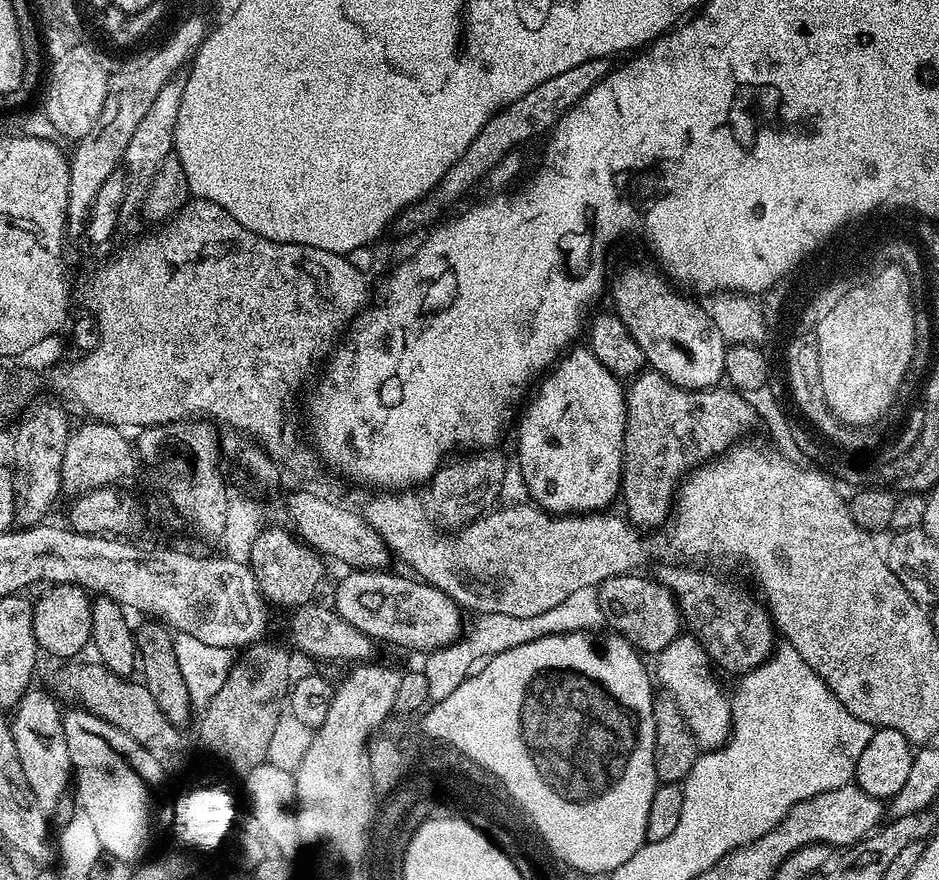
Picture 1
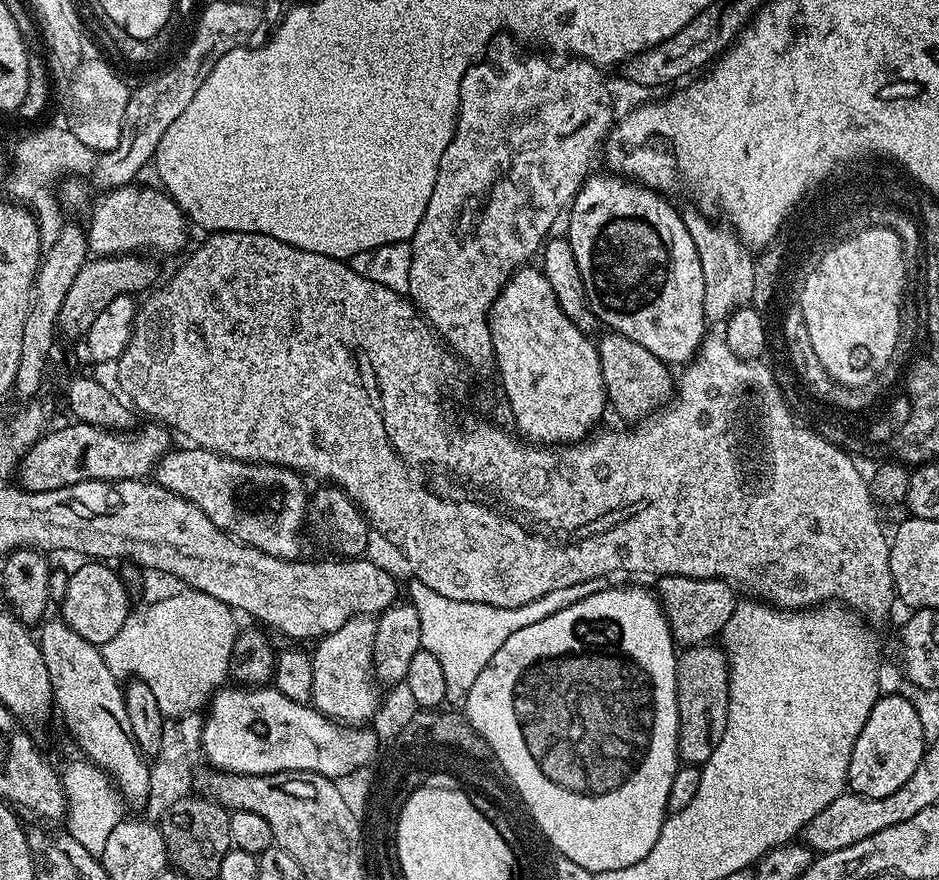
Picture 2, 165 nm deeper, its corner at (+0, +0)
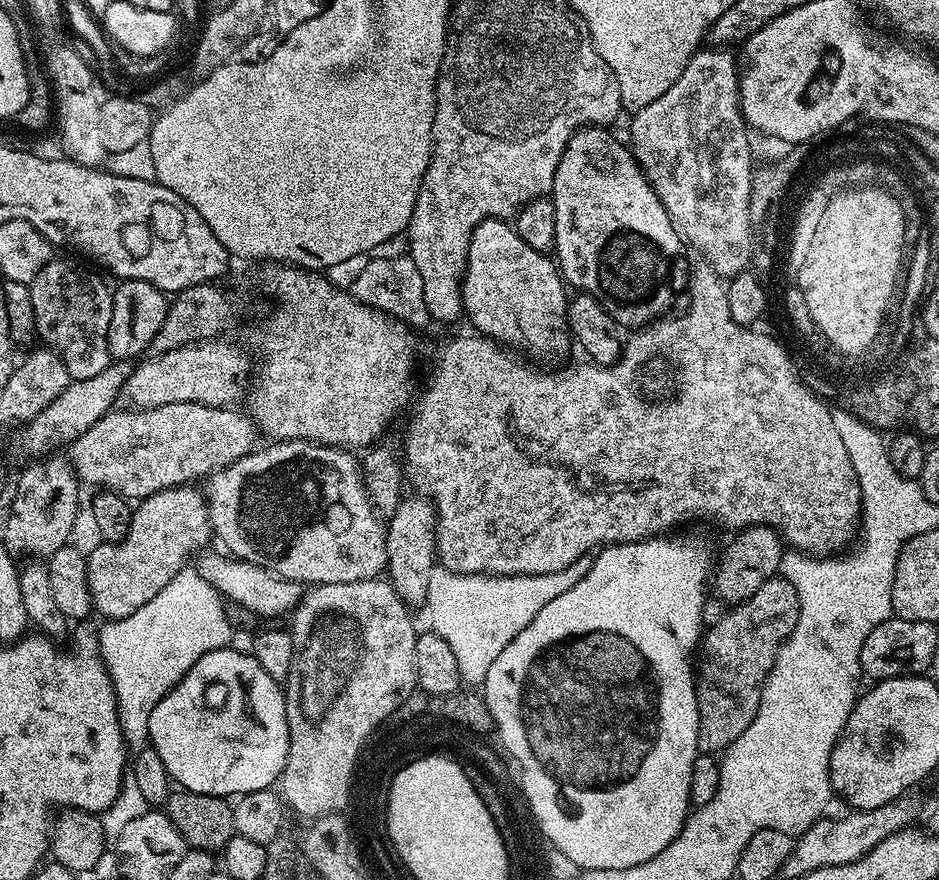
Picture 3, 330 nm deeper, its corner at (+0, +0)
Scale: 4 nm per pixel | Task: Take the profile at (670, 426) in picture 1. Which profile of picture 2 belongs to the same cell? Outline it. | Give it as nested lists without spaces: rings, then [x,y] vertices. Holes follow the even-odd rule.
[[[608,330],[603,333],[605,336],[601,340],[595,341],[598,350],[598,358],[602,362],[602,382],[604,389],[608,392],[608,403],[611,411],[616,411],[622,419],[628,420],[624,422],[639,422],[647,420],[649,416],[660,411],[674,395],[674,376],[671,376],[669,365],[664,364],[658,358],[654,358],[654,354],[650,354],[650,350],[646,350],[646,346],[638,346],[638,342],[630,342],[630,338],[626,338],[622,334]]]

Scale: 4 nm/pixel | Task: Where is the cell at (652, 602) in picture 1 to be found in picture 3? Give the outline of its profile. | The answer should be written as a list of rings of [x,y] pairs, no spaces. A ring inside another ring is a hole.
[[[753,524],[751,528],[741,528],[735,533],[736,536],[729,542],[724,550],[724,557],[717,559],[714,571],[710,576],[710,592],[717,596],[724,606],[735,606],[741,604],[762,582],[777,575],[780,563],[786,551],[786,545],[780,539],[780,533],[770,526]]]

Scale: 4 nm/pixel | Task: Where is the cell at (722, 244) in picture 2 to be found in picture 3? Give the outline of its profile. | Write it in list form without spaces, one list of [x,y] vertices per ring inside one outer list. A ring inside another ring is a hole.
[[[704,46],[693,52],[688,64],[682,70],[682,74],[678,78],[678,82],[674,82],[674,86],[670,86],[670,90],[666,90],[666,94],[662,94],[662,98],[654,98],[654,102],[650,102],[646,106],[635,109],[632,120],[632,140],[630,139],[630,151],[636,158],[636,163],[644,172],[644,177],[652,184],[652,188],[658,194],[658,198],[662,202],[662,206],[670,214],[670,218],[678,225],[685,241],[689,245],[692,244],[701,252],[703,259],[717,272],[722,278],[731,278],[737,276],[738,273],[745,271],[751,265],[754,255],[754,245],[752,242],[751,232],[751,180],[754,165],[752,145],[750,139],[750,129],[744,123],[744,115],[740,109],[740,77],[738,75],[738,60],[731,56],[731,51],[725,50],[720,46]]]

